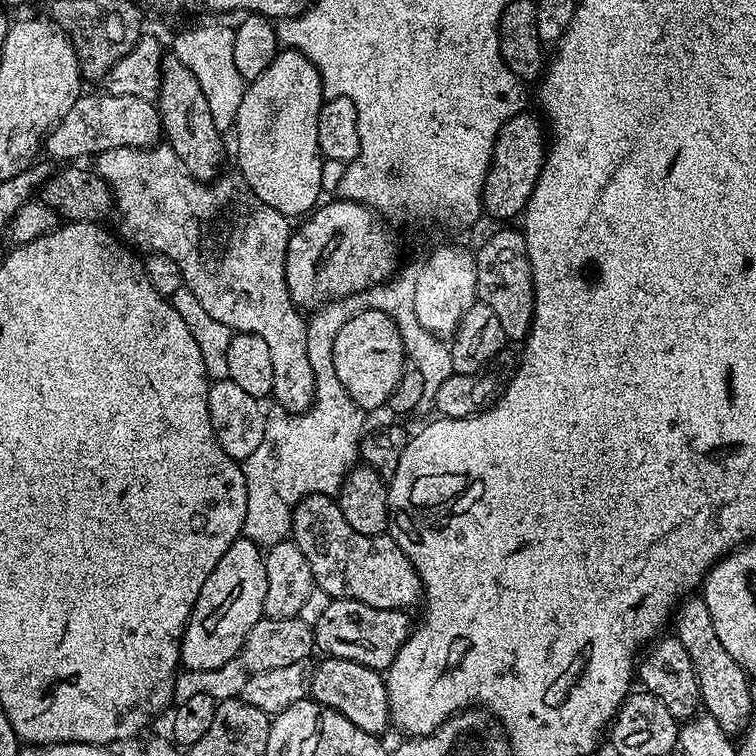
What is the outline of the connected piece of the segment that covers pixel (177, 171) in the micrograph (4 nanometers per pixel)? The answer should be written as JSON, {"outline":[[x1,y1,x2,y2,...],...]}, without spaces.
{"outline":[[166,142,151,148,111,148,99,153,95,160,94,171,112,187,119,235,137,249,144,248,148,252,174,258,174,262,178,262,178,270,182,270,185,285,194,292,211,318,224,323,233,333,258,334,270,349,274,366,274,400,285,408,285,413,305,412,316,396,318,378,310,368,308,320,290,298,286,280,286,250,293,233,289,217,274,210,274,206,266,206,266,202,250,190,239,171,232,170,229,176,224,174,211,182,195,180]]}

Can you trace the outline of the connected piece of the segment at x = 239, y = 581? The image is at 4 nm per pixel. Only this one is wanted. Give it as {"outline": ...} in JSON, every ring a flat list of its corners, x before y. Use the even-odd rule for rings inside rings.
{"outline":[[241,538,235,540,218,558,218,566,210,570,210,578,202,585,202,594,194,602,188,624,184,628,184,637,180,639,180,662,187,671,200,670,200,664,208,664,208,636,212,636,212,624,244,624,244,628,253,628,264,616,266,602,266,566,261,545,253,540]]}

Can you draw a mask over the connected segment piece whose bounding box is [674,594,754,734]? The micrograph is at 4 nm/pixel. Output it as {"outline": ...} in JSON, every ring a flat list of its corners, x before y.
{"outline":[[693,594,680,601,674,612,674,635,682,642,686,654,694,664,694,674,698,678,700,703,703,711,722,726,722,730,729,734,743,733,748,727,748,721,753,719,754,701,750,698,748,685,750,677,734,658,730,658,726,646,722,646,718,633,714,630,714,621,710,618,710,610,706,610,703,599]]}

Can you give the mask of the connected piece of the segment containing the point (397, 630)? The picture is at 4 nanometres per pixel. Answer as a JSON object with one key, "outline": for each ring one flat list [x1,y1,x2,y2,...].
{"outline":[[332,598,313,627,312,639,324,656,346,658,362,666,386,670,408,641,408,634,414,627,413,621,408,621,408,615,399,608,378,610,378,606,366,606,366,602]]}

